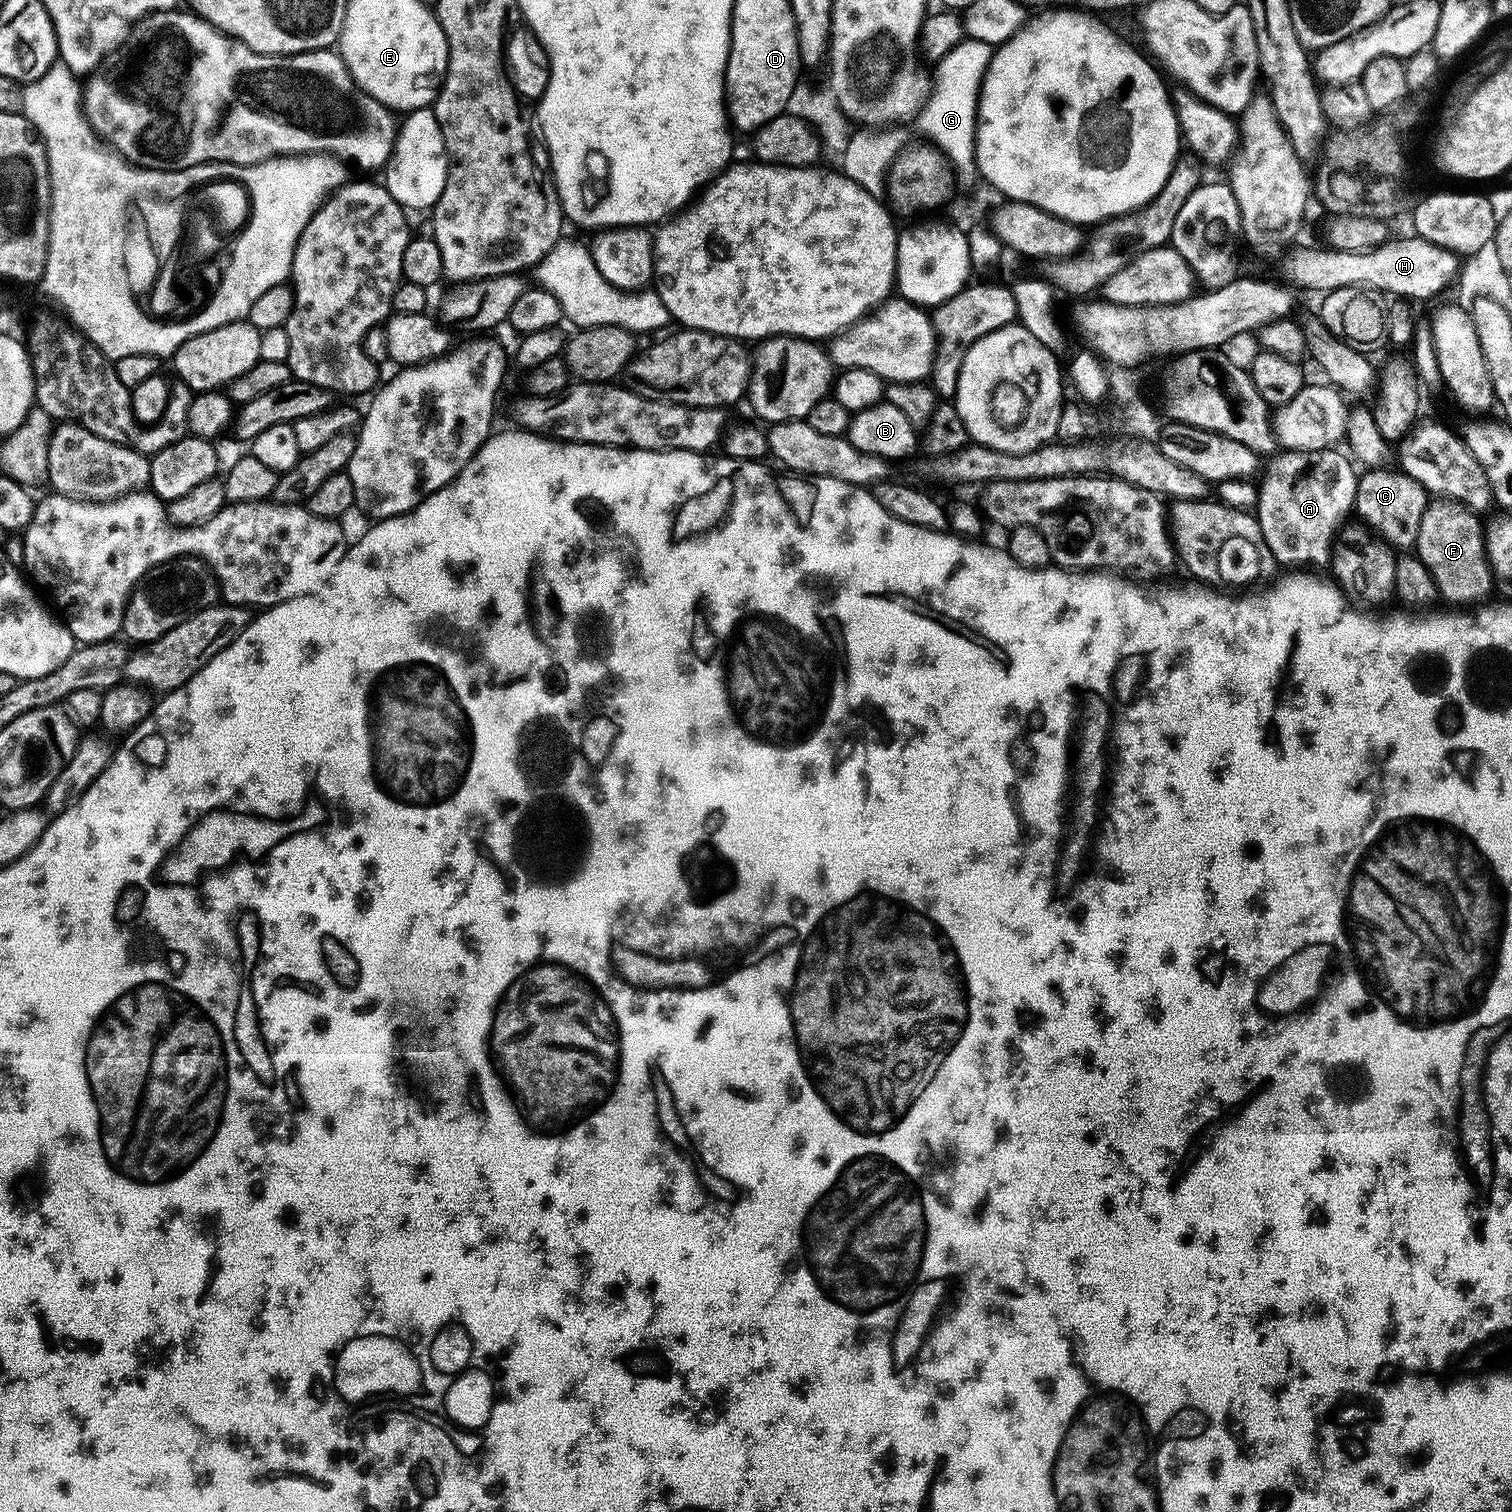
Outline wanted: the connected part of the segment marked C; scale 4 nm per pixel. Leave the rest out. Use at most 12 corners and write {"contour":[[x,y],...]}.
{"contour":[[1370,468],[1355,509],[1396,550],[1415,545],[1429,491],[1404,470]]}

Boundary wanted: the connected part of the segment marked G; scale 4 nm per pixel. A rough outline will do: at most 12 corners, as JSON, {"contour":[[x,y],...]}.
{"contour":[[967,38],[935,61],[914,117],[953,165],[976,155],[993,45]]}

